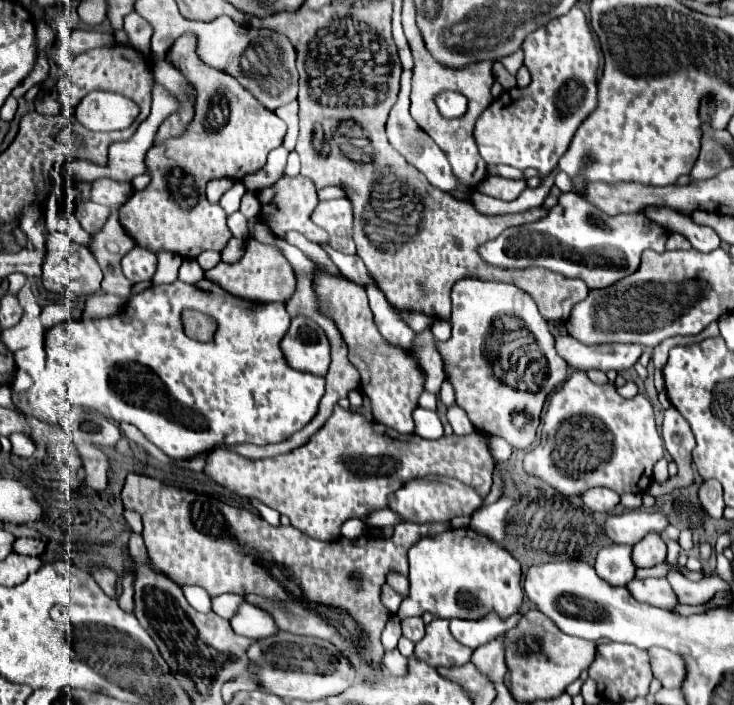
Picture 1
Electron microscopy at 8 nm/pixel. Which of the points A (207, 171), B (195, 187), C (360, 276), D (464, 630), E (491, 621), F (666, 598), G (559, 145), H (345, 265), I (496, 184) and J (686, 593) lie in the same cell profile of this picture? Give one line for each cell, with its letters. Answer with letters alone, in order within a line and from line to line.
A B
C H
D E
F
G
I
J

